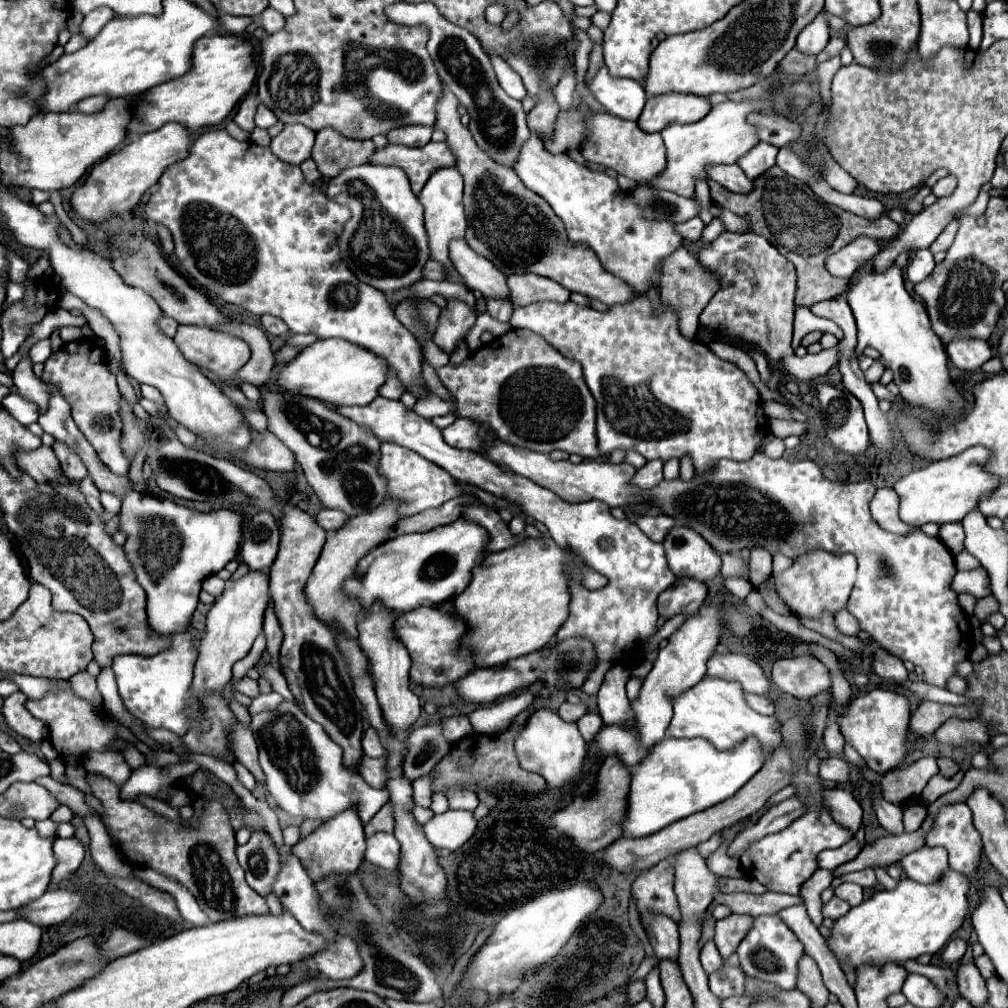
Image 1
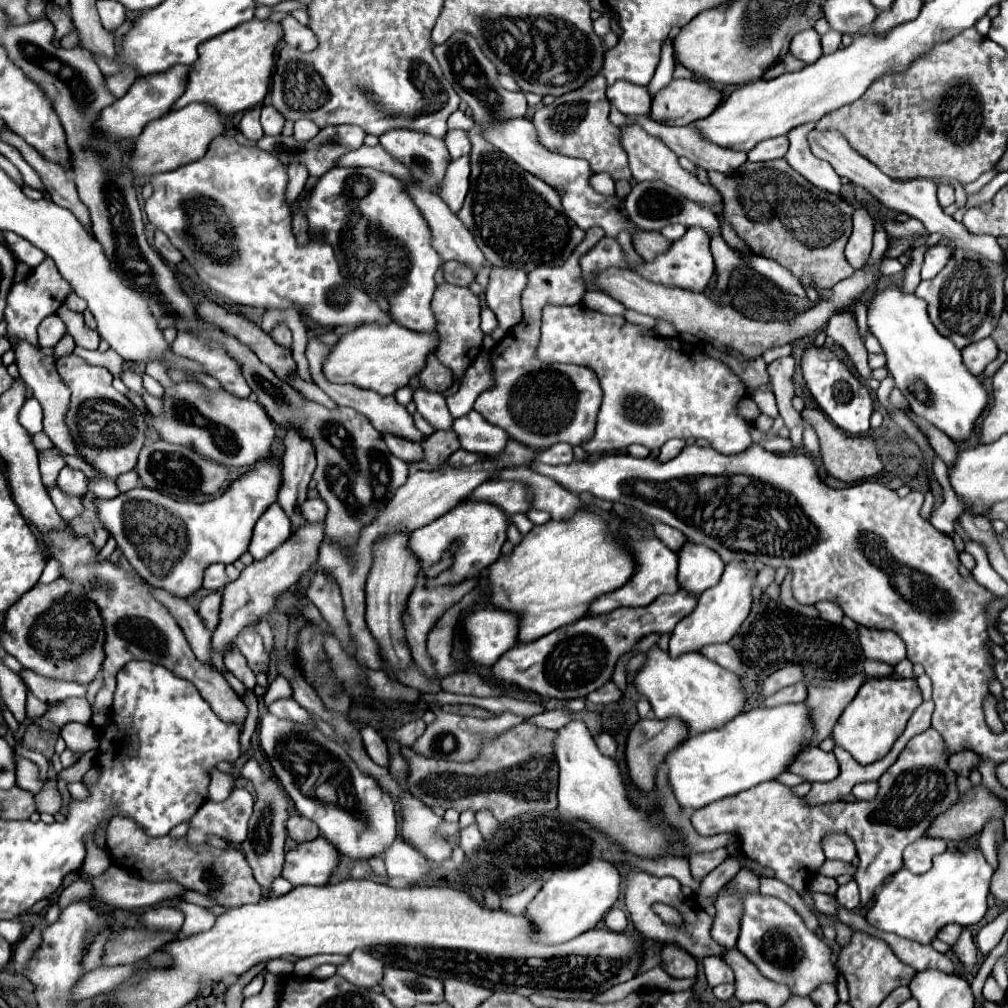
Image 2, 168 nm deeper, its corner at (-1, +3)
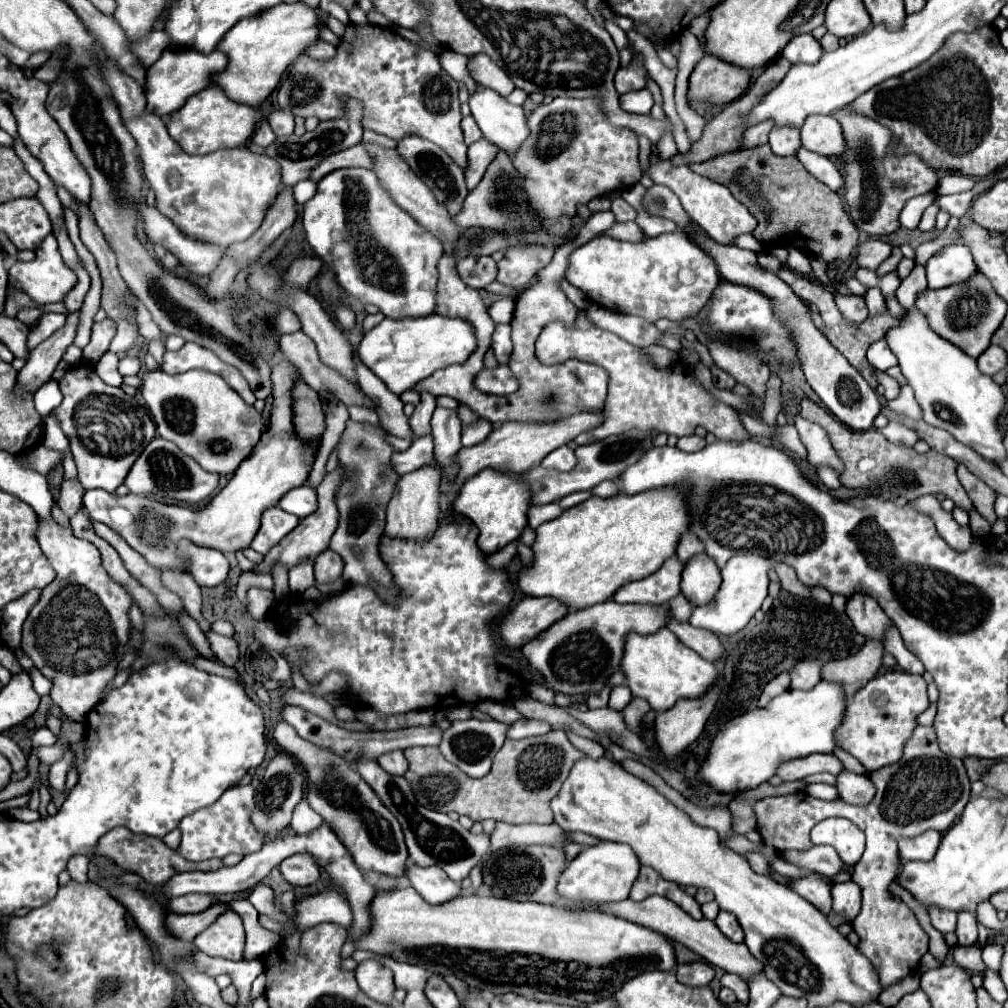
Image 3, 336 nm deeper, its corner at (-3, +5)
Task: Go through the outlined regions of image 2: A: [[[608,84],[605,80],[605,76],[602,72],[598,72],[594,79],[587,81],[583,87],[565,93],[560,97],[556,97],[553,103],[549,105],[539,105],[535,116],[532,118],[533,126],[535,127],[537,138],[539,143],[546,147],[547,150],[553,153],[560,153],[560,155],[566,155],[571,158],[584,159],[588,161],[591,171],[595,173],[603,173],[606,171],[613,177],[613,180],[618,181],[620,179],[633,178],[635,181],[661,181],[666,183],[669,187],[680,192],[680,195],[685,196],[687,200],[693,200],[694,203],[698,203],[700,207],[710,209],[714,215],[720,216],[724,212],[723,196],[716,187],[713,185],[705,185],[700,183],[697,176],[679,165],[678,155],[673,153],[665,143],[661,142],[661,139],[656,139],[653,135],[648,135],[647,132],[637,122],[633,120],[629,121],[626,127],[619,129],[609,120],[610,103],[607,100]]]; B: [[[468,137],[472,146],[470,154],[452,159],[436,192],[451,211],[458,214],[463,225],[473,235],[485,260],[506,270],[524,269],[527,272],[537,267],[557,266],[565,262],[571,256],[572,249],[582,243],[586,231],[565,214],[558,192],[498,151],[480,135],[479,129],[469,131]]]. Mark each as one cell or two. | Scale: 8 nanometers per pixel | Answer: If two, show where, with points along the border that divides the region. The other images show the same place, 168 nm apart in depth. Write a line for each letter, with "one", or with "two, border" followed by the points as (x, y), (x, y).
A: two, border (622, 129), (619, 132), (620, 143), (626, 153), (632, 177)
B: two, border (470, 154), (468, 191), (457, 211), (458, 213)

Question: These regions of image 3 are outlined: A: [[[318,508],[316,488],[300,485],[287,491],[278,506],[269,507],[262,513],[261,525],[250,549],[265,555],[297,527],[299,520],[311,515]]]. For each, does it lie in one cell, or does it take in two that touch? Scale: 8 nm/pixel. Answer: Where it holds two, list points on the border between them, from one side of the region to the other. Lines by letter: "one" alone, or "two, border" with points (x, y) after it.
A: two, border (278, 506), (289, 512), (300, 518)

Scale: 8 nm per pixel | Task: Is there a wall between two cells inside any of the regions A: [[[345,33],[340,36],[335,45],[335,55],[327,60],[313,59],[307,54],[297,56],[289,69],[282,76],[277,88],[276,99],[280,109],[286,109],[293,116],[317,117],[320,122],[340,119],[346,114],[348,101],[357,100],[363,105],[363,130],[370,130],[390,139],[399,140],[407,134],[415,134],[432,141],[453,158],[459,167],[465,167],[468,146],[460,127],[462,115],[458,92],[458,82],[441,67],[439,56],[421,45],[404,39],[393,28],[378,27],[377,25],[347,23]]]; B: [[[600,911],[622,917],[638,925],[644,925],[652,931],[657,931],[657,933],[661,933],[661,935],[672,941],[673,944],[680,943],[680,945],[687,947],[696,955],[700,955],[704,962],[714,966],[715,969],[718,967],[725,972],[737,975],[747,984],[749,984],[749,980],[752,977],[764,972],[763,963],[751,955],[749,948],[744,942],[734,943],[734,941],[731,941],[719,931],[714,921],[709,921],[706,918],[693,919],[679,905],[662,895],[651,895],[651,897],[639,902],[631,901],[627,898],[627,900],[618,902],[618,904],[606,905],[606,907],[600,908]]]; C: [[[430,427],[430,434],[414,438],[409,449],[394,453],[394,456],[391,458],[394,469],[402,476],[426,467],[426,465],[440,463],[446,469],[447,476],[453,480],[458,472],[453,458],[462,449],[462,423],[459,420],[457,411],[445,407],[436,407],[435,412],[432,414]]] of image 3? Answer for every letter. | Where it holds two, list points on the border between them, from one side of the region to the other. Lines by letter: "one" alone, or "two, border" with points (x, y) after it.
A: one
B: one
C: two, border (430, 433), (433, 440), (435, 462)

